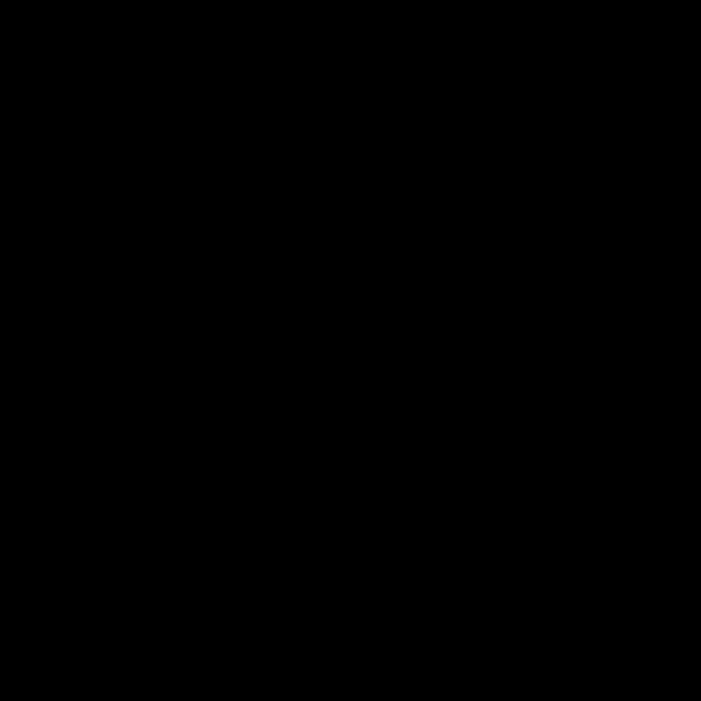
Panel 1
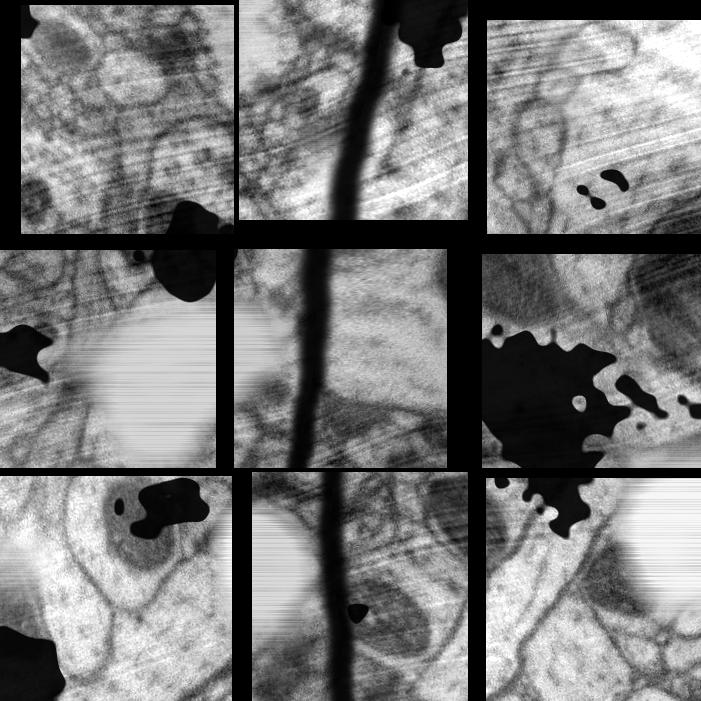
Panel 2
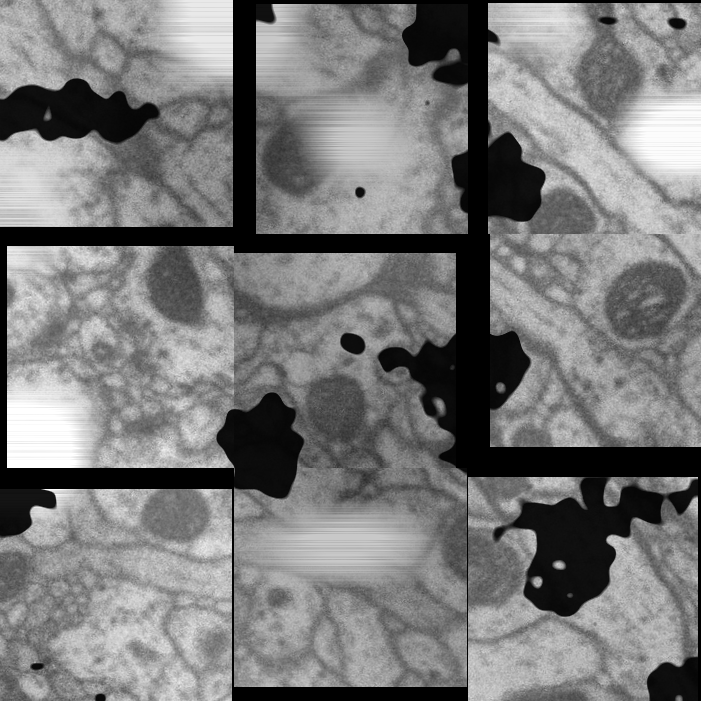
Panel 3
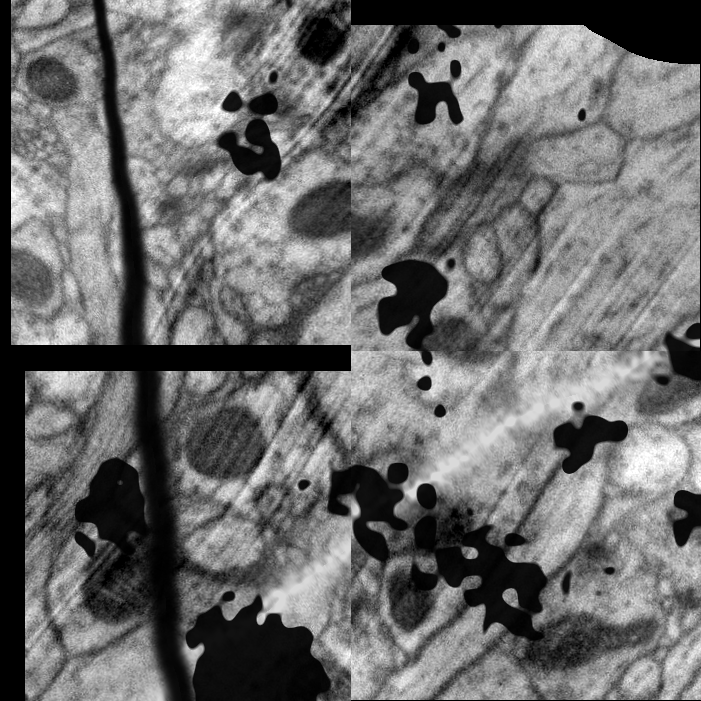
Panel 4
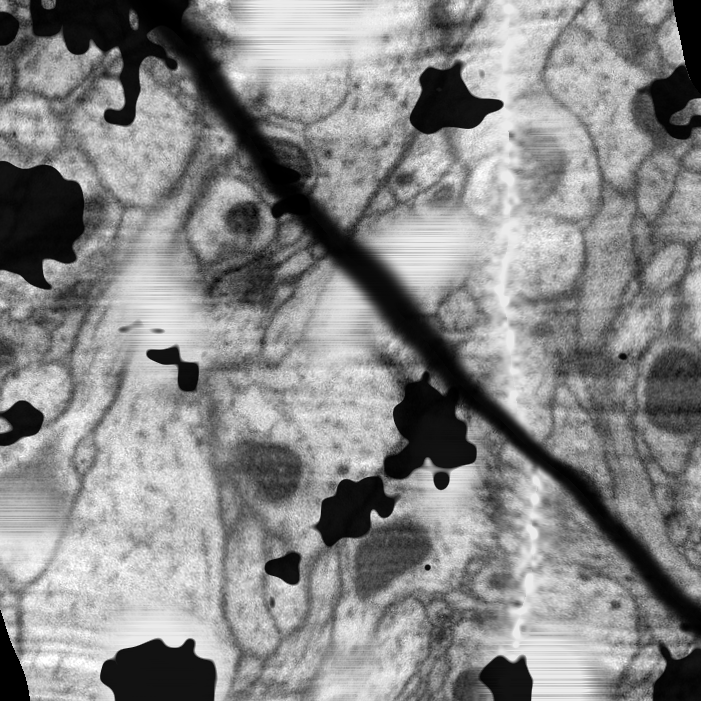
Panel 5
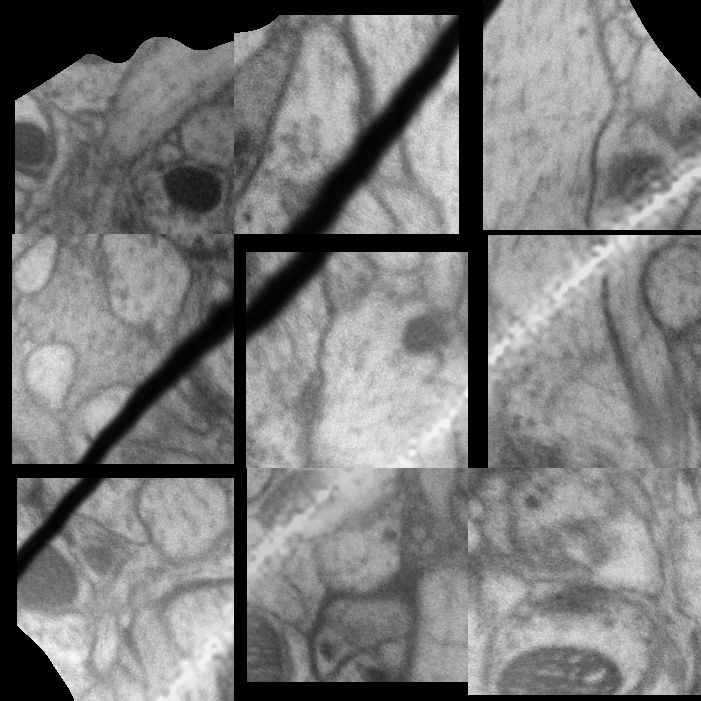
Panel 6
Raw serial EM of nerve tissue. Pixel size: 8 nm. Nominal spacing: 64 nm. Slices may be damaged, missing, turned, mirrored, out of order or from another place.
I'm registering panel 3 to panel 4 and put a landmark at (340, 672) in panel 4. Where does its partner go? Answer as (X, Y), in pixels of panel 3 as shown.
(615, 293)

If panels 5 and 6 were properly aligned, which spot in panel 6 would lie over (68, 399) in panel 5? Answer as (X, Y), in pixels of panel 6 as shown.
(644, 291)

